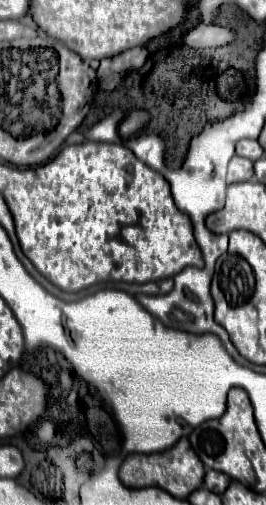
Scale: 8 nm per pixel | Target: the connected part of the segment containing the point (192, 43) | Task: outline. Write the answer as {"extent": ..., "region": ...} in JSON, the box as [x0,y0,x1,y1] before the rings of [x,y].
{"extent":[184,24,234,48],"region":[[[198,24],[184,36],[184,44],[190,48],[220,48],[234,42],[234,32],[214,24]]]}

